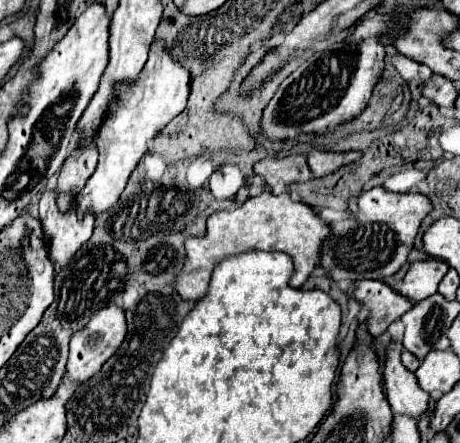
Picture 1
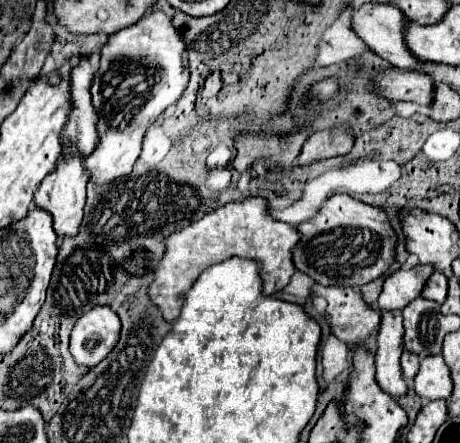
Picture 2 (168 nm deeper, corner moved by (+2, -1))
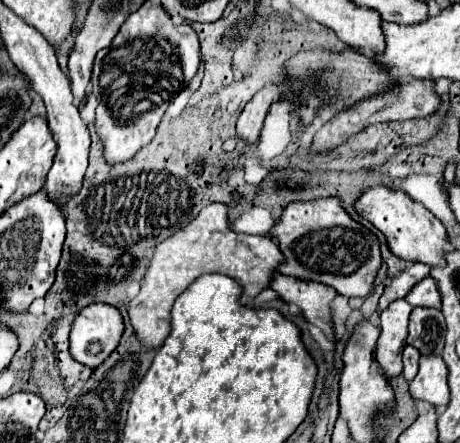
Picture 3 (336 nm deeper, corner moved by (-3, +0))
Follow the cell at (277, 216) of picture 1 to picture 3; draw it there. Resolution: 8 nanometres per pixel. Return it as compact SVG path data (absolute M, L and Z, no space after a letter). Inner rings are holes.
M216 203L204 207L184 229L176 231L156 247L140 293L128 303L128 317L134 327L134 335L148 351L158 349L164 343L168 337L168 315L176 297L200 275L224 273L236 279L242 285L240 303L246 305L268 287L268 277L272 277L274 269L284 263L284 255L280 253L276 241L272 241L268 235L234 233L228 225L226 211L226 205Z

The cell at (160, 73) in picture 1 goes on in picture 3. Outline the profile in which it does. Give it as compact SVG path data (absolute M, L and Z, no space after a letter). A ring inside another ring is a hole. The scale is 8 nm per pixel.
M146 1L136 13L126 19L112 45L96 55L92 73L92 93L98 99L96 131L104 143L104 155L112 165L132 159L140 147L152 141L162 115L166 113L172 99L186 87L190 77L196 73L198 63L200 43L194 29L184 23L176 25L160 5L152 5L150 1Z

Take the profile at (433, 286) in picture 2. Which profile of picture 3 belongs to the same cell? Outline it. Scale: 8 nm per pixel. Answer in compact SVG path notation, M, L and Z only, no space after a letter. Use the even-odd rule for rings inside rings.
M426 277L422 279L408 295L406 295L406 301L412 305L412 307L434 307L434 309L440 309L440 293L436 289L436 283Z

